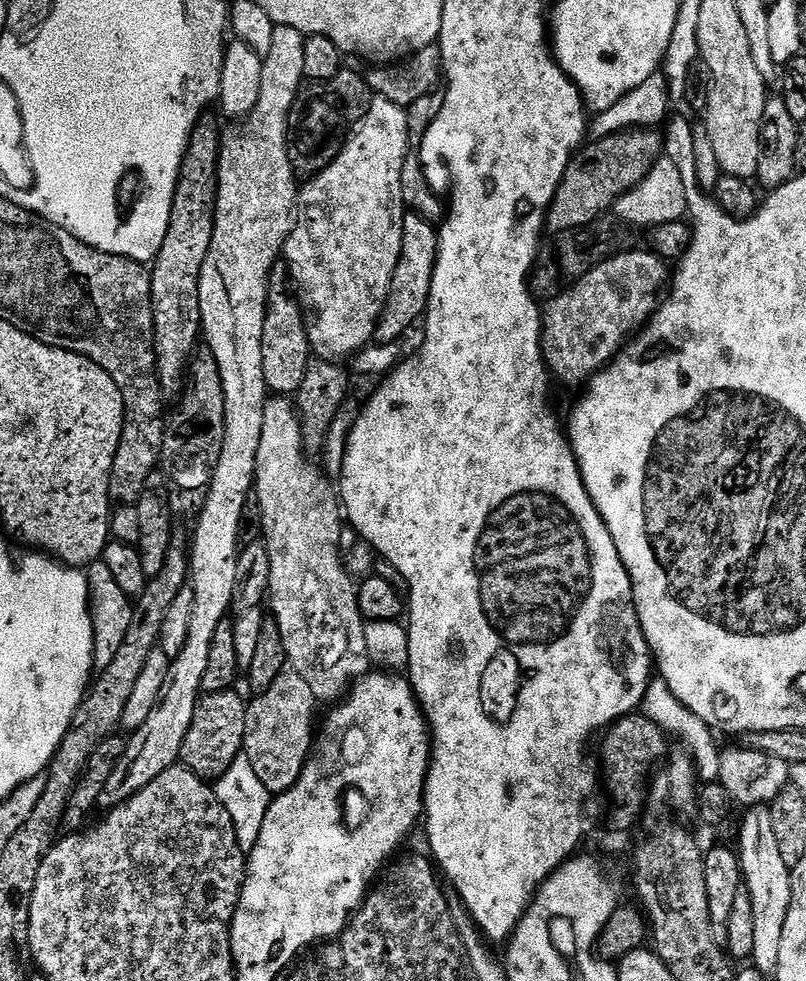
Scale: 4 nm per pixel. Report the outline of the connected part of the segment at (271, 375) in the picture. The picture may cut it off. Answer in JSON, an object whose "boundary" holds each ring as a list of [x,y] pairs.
{"boundary":[[[283,267],[273,268],[268,286],[268,309],[262,326],[262,370],[264,381],[273,393],[296,394],[299,393],[306,378],[306,370],[313,351],[308,342],[308,330],[304,322],[305,311],[301,301],[292,292],[293,297],[288,293],[290,272],[287,267]]]}

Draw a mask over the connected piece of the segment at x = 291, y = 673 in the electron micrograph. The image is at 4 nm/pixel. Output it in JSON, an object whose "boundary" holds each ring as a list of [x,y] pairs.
{"boundary":[[[295,670],[284,671],[274,686],[259,693],[255,699],[250,704],[246,754],[269,790],[276,794],[286,792],[298,782],[313,751],[318,701],[308,679]]]}

